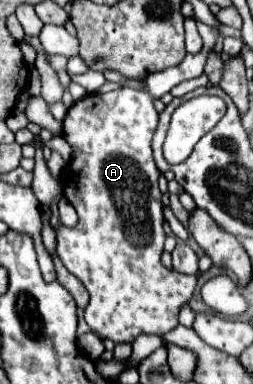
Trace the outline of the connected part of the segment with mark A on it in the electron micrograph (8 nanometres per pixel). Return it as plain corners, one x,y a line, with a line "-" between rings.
197,21
199,35
203,37
203,49
199,53
187,53
185,59
169,67
161,73
155,73
147,83
147,91
135,91
135,89
115,89
105,95
89,93
85,99
77,101
63,121
63,137
65,141
77,151
75,159
69,163
65,171
69,171
61,185
63,195
69,199
69,203
75,207
79,221
75,227
55,227
57,235
57,255
61,257
63,265
81,279
85,289
89,291
89,305
87,305
87,325
93,333
97,333
101,339
111,339
113,343
127,341
133,343
135,337
141,333
169,333
177,325
177,313
181,305
185,305
191,299
191,293
195,289
197,277
187,277
175,271
169,271
161,265
161,253
165,243
165,231
163,231
163,203
161,203
161,191
157,187
159,169
155,167
153,153
151,153
151,139
157,129
157,111
153,107
153,97
161,97
173,89
185,79
199,77
203,73
205,61
215,49
217,43
217,29
207,27

